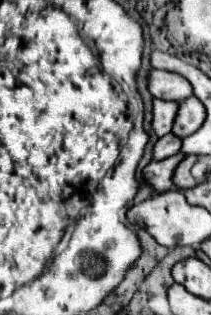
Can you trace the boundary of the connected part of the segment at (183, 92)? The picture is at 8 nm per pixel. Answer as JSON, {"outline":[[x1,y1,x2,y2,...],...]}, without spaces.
{"outline":[[152,70,148,78,148,88,152,96,160,100,182,102,184,98,190,98,194,94,190,82,184,76,166,70]]}

